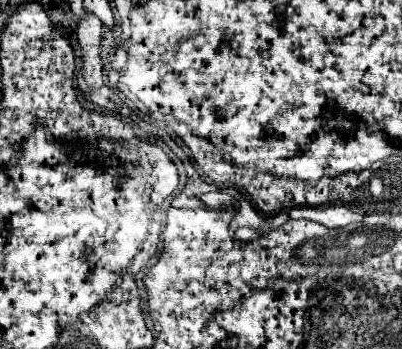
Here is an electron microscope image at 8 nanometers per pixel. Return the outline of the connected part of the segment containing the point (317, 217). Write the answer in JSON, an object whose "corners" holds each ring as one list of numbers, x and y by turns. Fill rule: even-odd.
{"corners":[[330,205,326,209,322,209,322,207,298,207,298,209,292,209,288,215,292,219,308,219,308,221,322,223,330,229,346,227,346,225,360,222,364,218,364,213,348,209,346,205]]}

